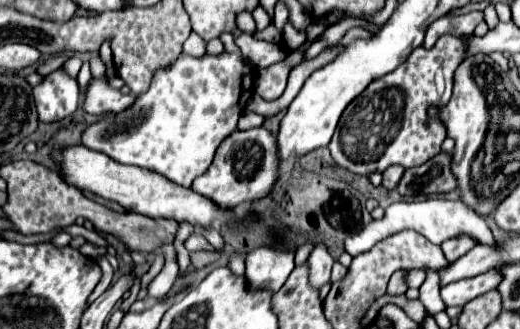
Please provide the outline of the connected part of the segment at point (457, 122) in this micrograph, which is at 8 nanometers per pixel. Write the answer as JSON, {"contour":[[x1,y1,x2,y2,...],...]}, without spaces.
{"contour":[[477,53,477,55,465,57,463,63,455,69,455,77,453,77,455,85,453,85,453,95,451,95,449,103,443,107,433,105,429,109,429,115,439,119,445,125,447,137,455,139,451,171,457,179,457,187,461,191,461,201,481,217,487,217,497,209,495,203,483,203,483,199,475,199,475,195,471,195,471,159,477,159,477,155,483,147,483,141,487,137,487,103,483,103,483,91,481,91,479,83,485,79,485,73,493,71,493,67,495,65,489,55]]}

